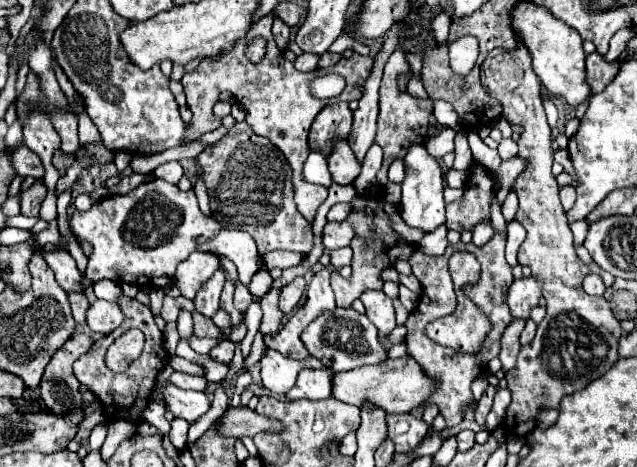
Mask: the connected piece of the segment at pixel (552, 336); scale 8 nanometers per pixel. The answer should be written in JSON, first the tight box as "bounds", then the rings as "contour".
{"bounds":[481,43,621,437],"contour":[[[519,43],[515,51],[489,51],[481,65],[481,83],[491,97],[501,101],[503,117],[509,123],[523,127],[519,157],[523,157],[527,165],[511,187],[519,197],[515,219],[527,229],[527,239],[519,247],[519,263],[529,265],[533,275],[545,283],[543,297],[547,301],[547,317],[537,325],[537,335],[529,347],[521,349],[515,369],[505,375],[513,395],[505,427],[511,435],[523,437],[533,431],[539,409],[557,409],[565,395],[581,391],[615,365],[619,359],[621,327],[603,297],[589,297],[583,291],[581,281],[573,281],[573,271],[591,271],[599,267],[595,263],[583,265],[575,253],[573,235],[557,195],[559,185],[551,173],[553,147],[551,129],[541,103],[541,83],[531,69],[531,57],[525,47]]]}

